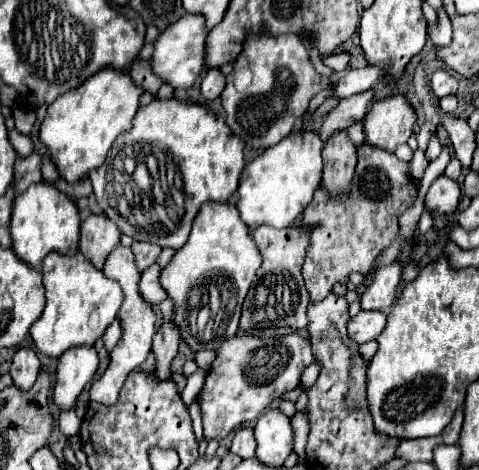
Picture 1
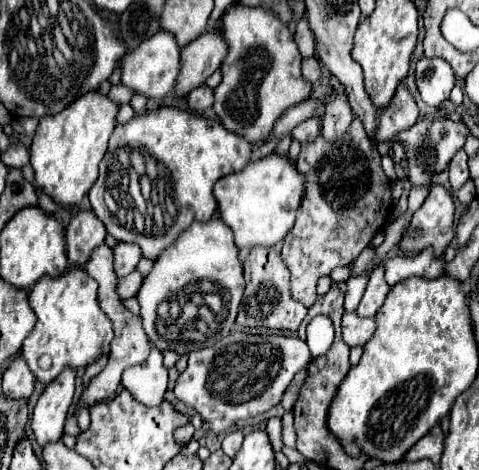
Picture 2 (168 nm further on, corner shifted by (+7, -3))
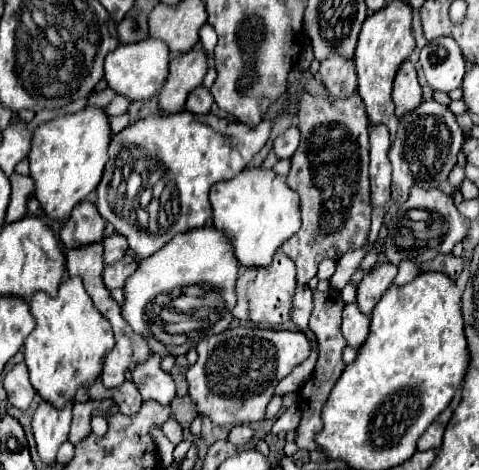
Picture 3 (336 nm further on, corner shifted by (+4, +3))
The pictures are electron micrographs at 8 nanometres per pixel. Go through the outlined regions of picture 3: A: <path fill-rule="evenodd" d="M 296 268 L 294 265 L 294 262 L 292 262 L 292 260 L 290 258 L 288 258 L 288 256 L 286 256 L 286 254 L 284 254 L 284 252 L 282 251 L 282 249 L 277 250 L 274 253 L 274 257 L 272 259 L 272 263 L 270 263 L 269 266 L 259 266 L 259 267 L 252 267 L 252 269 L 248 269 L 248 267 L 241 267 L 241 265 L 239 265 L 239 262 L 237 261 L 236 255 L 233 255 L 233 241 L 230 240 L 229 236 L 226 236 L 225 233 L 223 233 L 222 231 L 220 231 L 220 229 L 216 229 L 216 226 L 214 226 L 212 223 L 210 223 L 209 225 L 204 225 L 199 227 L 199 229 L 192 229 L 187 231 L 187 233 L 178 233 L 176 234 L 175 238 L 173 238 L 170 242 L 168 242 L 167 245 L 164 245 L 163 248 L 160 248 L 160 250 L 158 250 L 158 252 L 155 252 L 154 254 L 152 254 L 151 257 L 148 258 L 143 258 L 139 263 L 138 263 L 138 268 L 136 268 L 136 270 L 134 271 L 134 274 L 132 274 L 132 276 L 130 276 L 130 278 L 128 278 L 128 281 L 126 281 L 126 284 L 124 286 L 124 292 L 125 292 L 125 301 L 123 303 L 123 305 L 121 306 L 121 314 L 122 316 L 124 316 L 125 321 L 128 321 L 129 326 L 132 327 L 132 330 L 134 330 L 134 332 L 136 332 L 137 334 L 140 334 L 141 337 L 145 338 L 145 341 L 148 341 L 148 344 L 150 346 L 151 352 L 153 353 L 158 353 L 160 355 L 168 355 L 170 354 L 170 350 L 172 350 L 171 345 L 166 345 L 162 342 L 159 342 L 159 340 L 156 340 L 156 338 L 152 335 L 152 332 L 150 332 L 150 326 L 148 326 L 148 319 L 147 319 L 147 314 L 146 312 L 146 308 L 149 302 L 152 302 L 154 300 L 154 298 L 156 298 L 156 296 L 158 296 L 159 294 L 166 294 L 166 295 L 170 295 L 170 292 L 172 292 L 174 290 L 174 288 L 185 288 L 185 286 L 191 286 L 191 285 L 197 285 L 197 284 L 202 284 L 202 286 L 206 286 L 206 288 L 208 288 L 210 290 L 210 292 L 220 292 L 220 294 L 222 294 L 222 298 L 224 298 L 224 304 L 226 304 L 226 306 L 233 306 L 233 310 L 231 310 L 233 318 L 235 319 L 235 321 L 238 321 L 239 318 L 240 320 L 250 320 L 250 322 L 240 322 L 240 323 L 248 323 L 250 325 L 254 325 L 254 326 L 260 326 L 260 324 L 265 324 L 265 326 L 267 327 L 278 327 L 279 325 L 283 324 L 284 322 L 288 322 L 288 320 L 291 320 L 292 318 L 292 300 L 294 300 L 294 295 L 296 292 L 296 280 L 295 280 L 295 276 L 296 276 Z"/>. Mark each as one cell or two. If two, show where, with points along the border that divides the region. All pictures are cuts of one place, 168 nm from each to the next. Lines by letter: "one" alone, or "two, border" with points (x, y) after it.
A: two, border (242, 268), (237, 273), (234, 307)

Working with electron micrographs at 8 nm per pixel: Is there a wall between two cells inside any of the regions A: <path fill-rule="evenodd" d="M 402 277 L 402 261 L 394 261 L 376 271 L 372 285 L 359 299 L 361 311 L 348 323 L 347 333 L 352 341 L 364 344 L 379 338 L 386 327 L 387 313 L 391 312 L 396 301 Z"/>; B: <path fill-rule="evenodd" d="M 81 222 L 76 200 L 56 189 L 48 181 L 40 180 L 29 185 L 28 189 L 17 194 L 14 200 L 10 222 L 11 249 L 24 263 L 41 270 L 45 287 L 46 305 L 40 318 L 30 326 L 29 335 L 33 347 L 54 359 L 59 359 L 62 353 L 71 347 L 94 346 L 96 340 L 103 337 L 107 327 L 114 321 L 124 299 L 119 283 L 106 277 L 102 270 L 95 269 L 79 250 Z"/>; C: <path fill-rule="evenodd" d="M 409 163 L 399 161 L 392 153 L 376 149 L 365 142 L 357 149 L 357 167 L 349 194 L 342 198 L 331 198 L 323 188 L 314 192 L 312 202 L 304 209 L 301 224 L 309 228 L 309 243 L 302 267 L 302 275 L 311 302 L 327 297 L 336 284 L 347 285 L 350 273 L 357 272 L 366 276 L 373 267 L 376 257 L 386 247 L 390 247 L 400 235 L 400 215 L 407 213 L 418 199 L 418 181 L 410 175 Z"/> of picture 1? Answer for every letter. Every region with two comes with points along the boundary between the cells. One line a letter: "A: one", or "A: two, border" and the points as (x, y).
A: two, border (361, 309), (382, 310), (386, 314)
B: two, border (78, 250), (71, 254), (52, 250), (41, 261), (40, 268)
C: one

